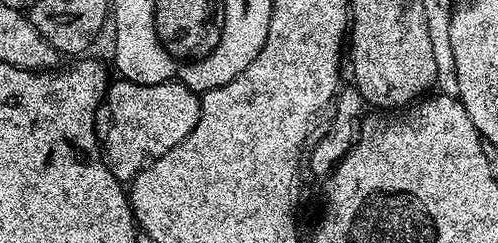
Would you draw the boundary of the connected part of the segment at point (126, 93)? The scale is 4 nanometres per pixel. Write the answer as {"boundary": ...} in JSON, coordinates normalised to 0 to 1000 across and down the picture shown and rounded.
{"boundary":[[[231,321],[215,350],[211,477],[215,531],[203,543],[203,642],[241,749],[269,741],[275,712],[323,634],[347,617],[400,498],[402,383],[341,329],[329,346],[277,346]]]}

